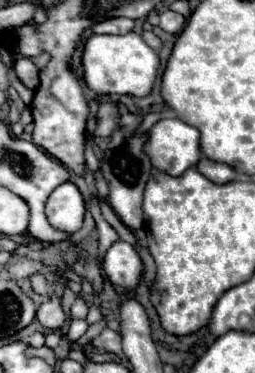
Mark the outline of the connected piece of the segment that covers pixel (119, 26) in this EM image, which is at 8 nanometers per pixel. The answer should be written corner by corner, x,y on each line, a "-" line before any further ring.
110,18
108,22
98,22
92,32
94,34
128,34
134,30
134,20
130,18

